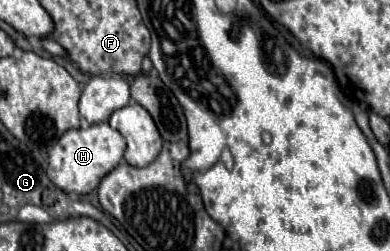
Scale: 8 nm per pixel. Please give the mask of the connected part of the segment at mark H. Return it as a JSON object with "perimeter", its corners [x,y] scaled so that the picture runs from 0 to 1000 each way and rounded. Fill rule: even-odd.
{"perimeter":[[[244,490],[228,506],[177,514],[162,530],[162,546],[136,578],[126,610],[126,713],[162,753],[167,769],[197,769],[218,777],[249,753],[254,721],[305,657],[321,610],[321,562],[315,538],[279,506],[279,490]]]}

